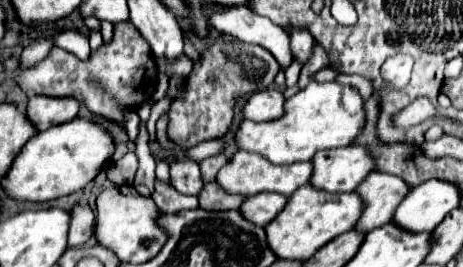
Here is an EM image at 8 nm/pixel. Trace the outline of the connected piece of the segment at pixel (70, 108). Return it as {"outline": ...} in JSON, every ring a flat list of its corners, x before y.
{"outline":[[32,96,28,102,28,118,38,130,48,130,56,124,74,120,78,116,80,102,76,98,52,98,52,96]]}

